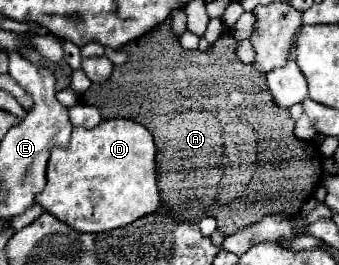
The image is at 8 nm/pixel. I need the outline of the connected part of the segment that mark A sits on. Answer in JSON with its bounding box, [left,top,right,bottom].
[81,22,323,236]

